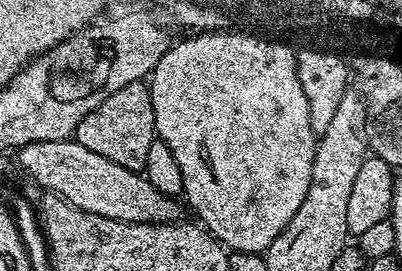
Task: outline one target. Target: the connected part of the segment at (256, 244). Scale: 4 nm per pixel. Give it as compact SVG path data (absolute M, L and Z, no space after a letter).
M216 32L194 34L182 37L182 42L174 41L169 50L155 64L153 73L147 79L151 92L151 108L155 108L155 128L157 138L171 148L175 161L179 163L179 172L183 172L181 194L189 201L191 209L197 213L196 221L208 230L222 246L233 252L251 252L261 254L291 224L291 216L299 212L299 204L307 196L307 188L313 183L313 161L317 151L318 135L311 128L311 112L307 110L307 96L303 96L303 87L299 84L297 55L294 47L284 46L281 42L272 42L272 37L256 38L253 32Z

